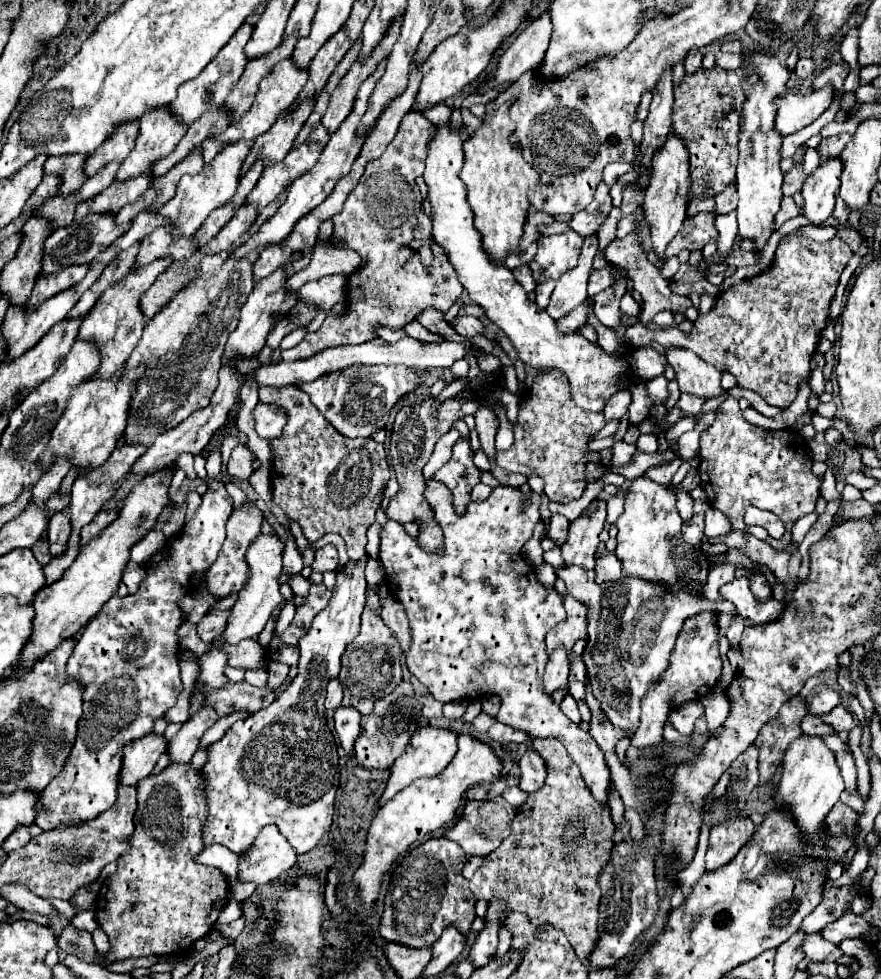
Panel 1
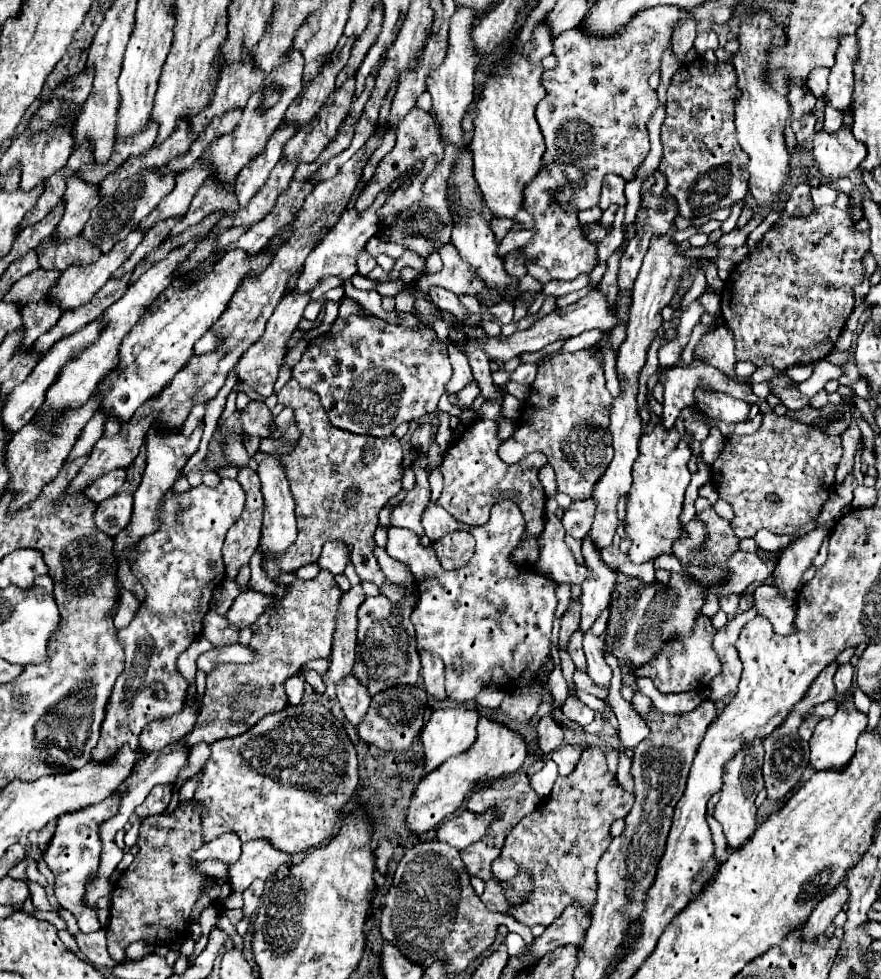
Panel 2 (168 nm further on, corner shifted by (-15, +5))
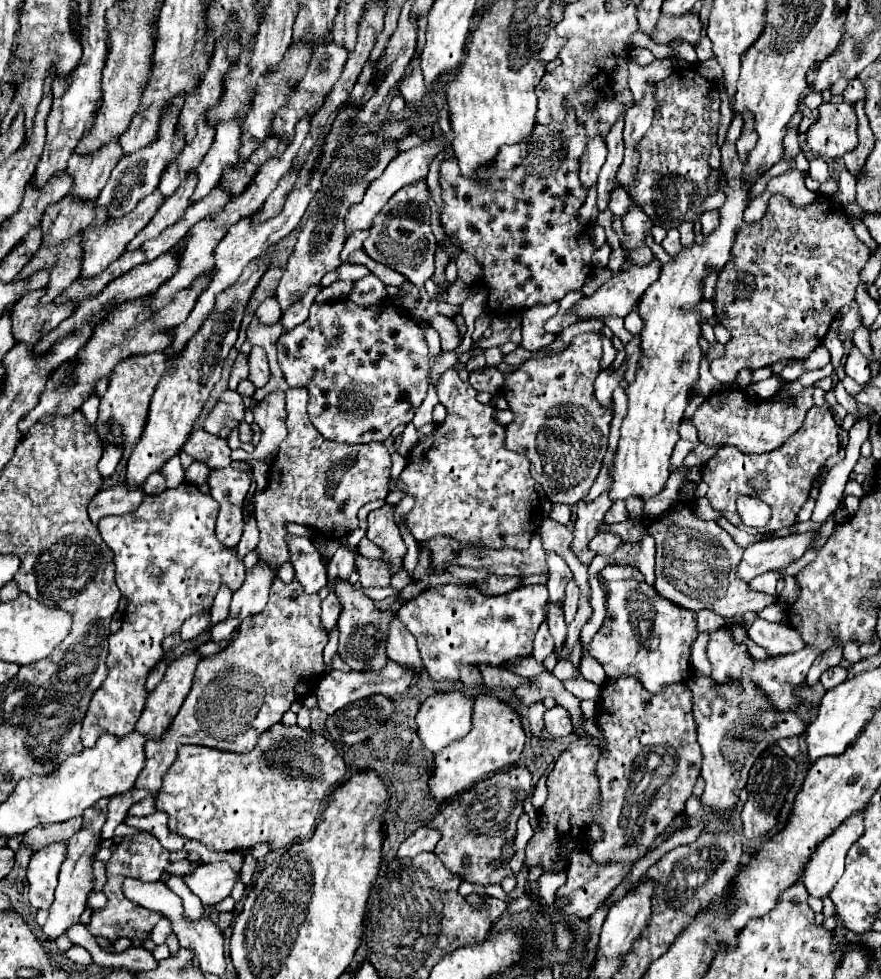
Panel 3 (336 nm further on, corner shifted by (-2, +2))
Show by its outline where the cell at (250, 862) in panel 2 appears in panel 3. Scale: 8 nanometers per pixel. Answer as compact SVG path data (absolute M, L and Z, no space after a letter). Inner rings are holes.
M226 862L198 866L192 874L182 876L184 884L202 900L204 906L214 906L228 898L236 884L238 874Z

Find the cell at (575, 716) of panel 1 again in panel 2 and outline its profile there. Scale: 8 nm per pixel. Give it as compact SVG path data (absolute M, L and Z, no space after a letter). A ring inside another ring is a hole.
M569 695L567 703L563 703L563 713L567 719L571 719L583 727L593 721L593 711L573 695Z

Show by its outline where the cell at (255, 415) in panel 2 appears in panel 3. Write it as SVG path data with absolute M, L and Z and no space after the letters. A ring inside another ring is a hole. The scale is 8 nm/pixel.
M224 390L216 406L208 414L204 422L204 430L208 434L218 434L226 426L234 430L242 420L244 420L244 404L242 404L240 394L234 390Z

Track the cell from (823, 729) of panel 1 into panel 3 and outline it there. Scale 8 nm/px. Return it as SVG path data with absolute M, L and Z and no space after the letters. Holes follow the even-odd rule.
M792 736L782 738L782 740L778 740L778 746L786 752L786 756L790 756L790 758L796 759L799 755L799 737Z

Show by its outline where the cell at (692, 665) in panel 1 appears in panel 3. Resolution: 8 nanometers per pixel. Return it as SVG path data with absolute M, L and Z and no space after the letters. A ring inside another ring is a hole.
M634 578L618 580L618 582L606 582L604 586L608 600L606 600L606 616L604 624L596 632L596 636L590 640L588 652L594 660L598 660L606 672L608 678L616 678L620 674L636 676L648 692L660 692L664 684L686 682L692 674L690 670L690 650L692 642L698 636L696 632L696 614L690 610L682 610L674 606L672 602L658 596L658 592L648 586L646 582L638 582Z

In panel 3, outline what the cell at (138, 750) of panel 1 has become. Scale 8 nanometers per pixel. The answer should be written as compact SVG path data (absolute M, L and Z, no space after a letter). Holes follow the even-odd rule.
M184 654L168 664L162 682L150 692L150 698L146 698L146 710L142 710L136 724L140 734L158 740L166 732L190 692L194 670L200 660L200 654Z

